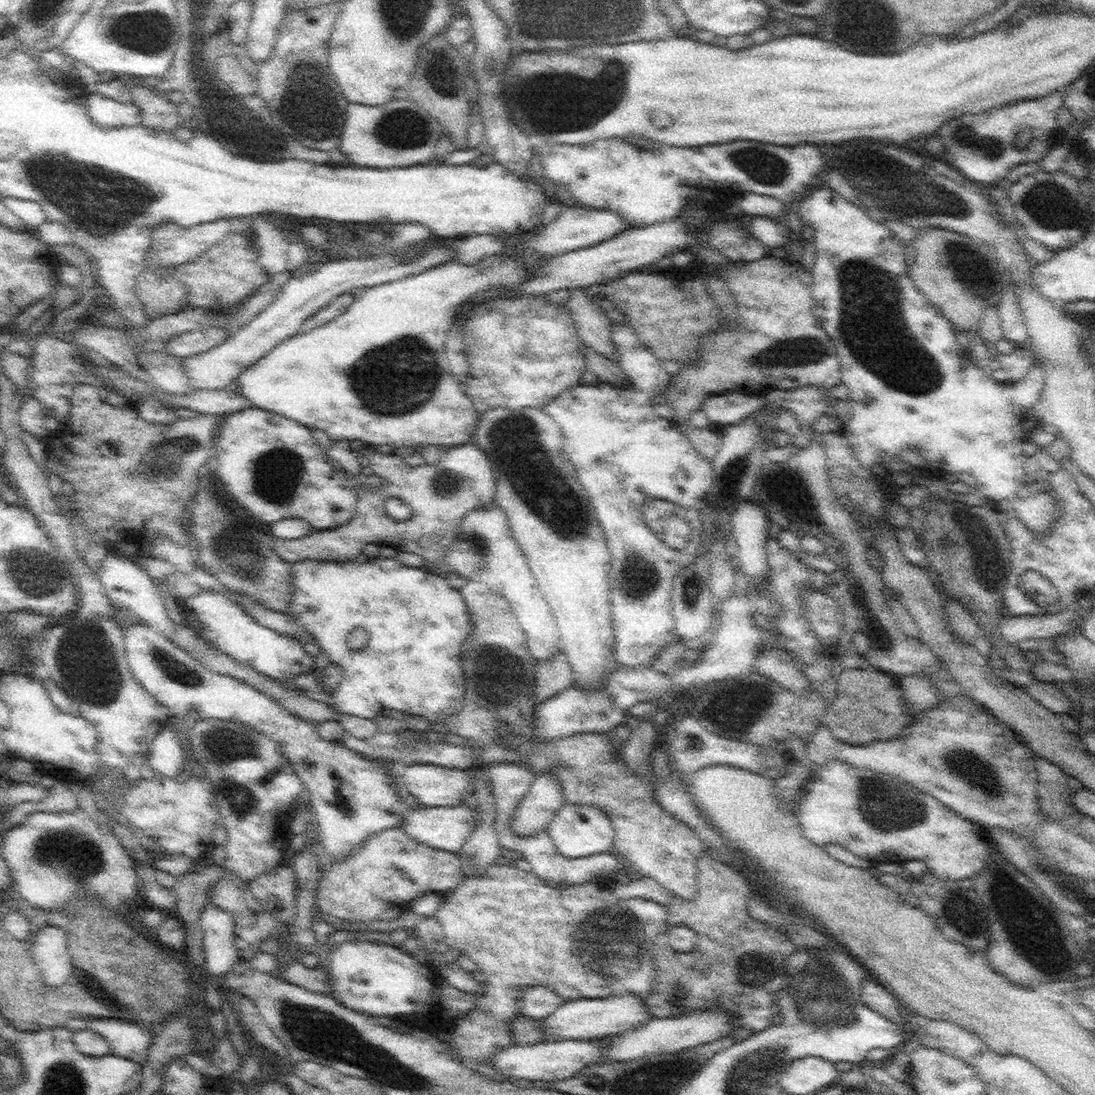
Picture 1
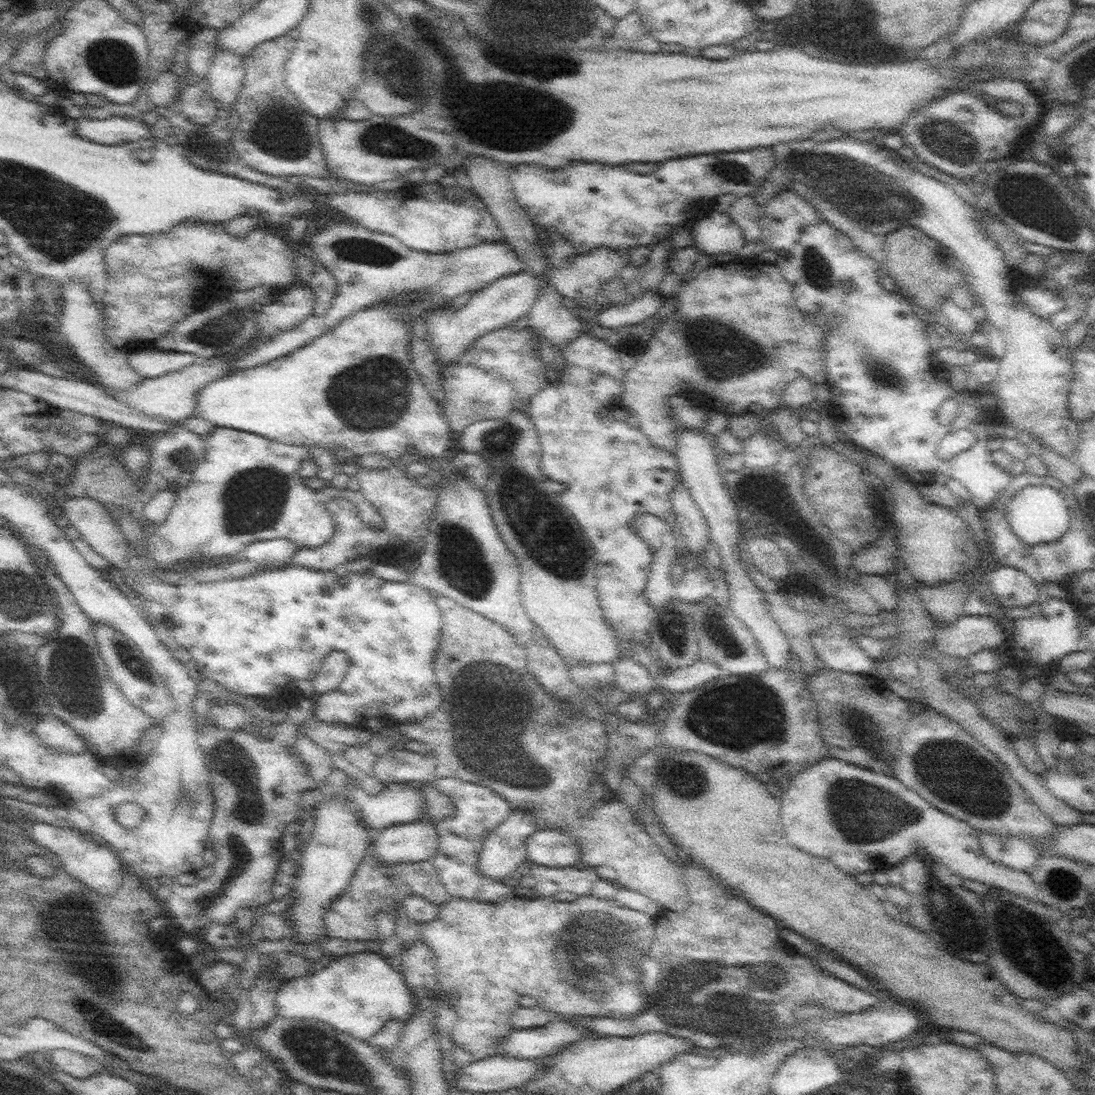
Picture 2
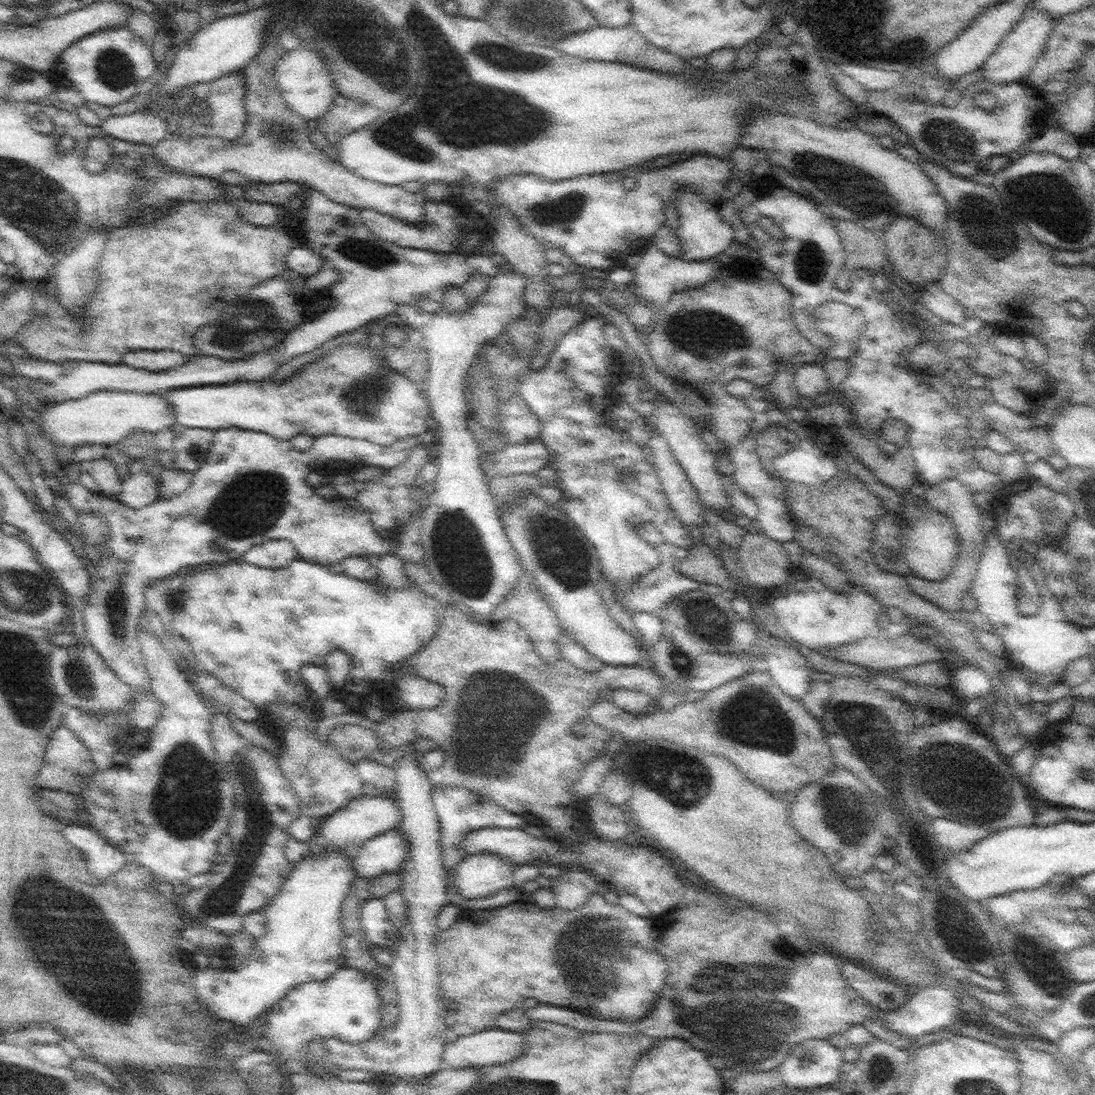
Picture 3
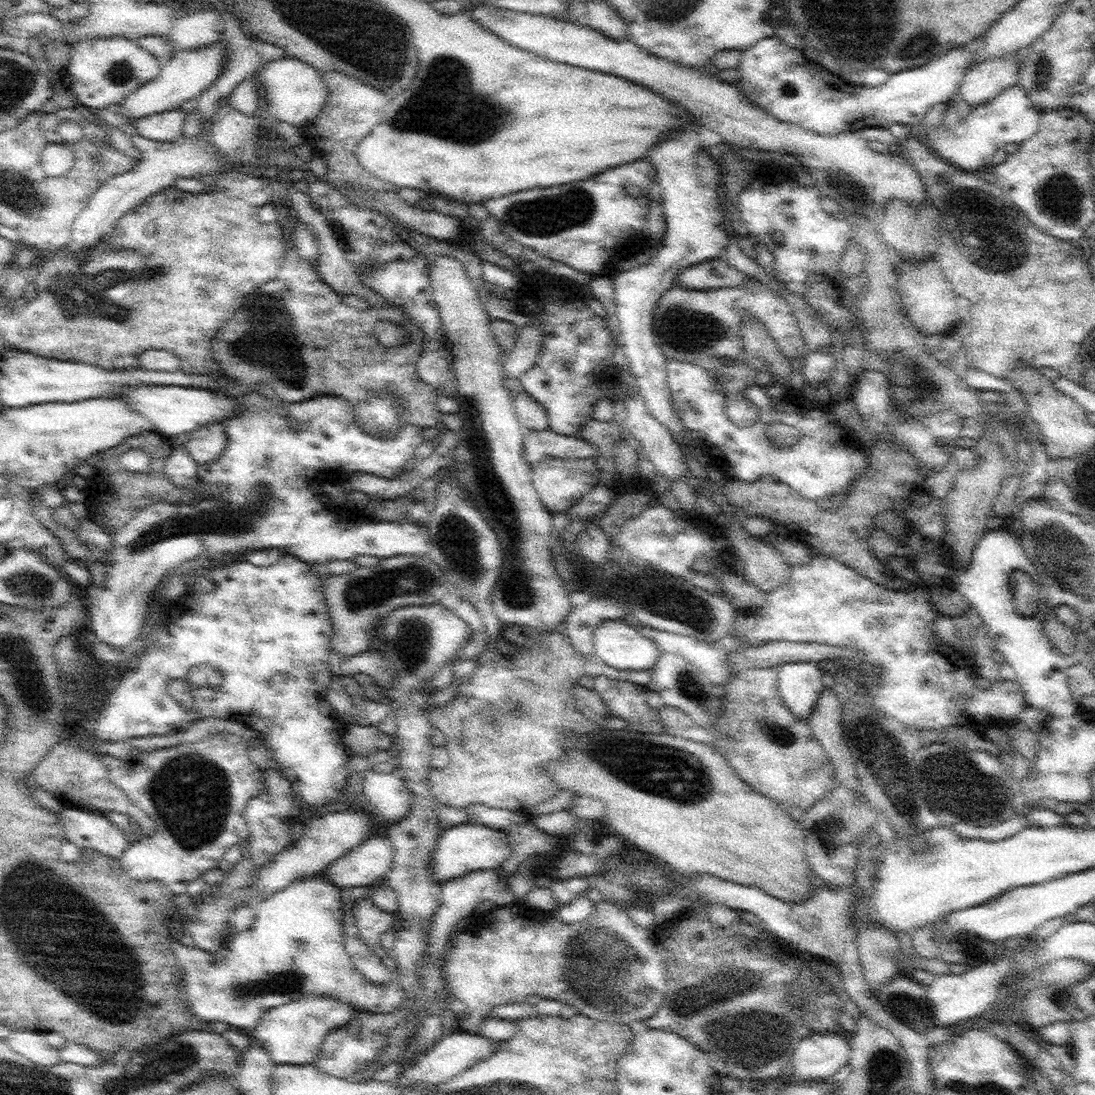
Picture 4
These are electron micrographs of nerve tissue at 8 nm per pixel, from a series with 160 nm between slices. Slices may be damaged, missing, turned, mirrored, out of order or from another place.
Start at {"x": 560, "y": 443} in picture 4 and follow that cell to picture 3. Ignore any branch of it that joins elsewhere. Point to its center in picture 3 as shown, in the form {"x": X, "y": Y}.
{"x": 514, "y": 460}

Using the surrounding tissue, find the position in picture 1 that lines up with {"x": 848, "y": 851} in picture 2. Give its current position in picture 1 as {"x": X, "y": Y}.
{"x": 861, "y": 847}

